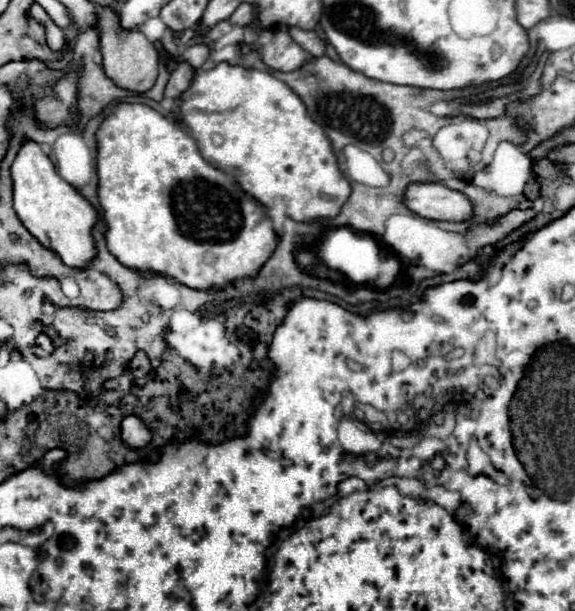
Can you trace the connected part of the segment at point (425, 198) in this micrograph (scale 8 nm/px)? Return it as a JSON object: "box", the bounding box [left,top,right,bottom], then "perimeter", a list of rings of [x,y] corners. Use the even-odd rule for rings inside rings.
{"box":[404,183,472,221],"perimeter":[[[410,183],[404,191],[404,205],[434,221],[466,221],[472,217],[472,203],[460,191],[438,183]]]}

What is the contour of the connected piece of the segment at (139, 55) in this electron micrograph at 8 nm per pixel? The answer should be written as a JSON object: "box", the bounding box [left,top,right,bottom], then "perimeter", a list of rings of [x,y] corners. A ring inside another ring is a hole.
{"box":[96,7,158,93],"perimeter":[[[98,7],[96,9],[96,27],[100,33],[100,53],[102,53],[102,67],[110,79],[116,81],[122,89],[144,93],[148,91],[158,75],[158,51],[154,43],[146,39],[140,29],[122,29],[120,17],[112,7]]]}

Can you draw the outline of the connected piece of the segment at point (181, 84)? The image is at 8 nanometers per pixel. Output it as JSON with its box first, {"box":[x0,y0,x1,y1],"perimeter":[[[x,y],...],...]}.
{"box":[166,61,194,97],"perimeter":[[[180,61],[176,65],[176,69],[170,75],[170,81],[166,85],[166,97],[178,97],[182,91],[186,91],[186,87],[190,85],[190,79],[194,75],[194,69],[190,67],[188,61]]]}

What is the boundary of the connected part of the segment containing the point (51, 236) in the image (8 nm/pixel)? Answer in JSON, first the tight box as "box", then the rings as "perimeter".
{"box":[10,141,98,267],"perimeter":[[[24,141],[10,167],[14,211],[24,227],[40,241],[56,251],[68,267],[86,267],[96,249],[92,245],[92,225],[98,219],[96,209],[58,173],[54,163],[36,141]]]}

